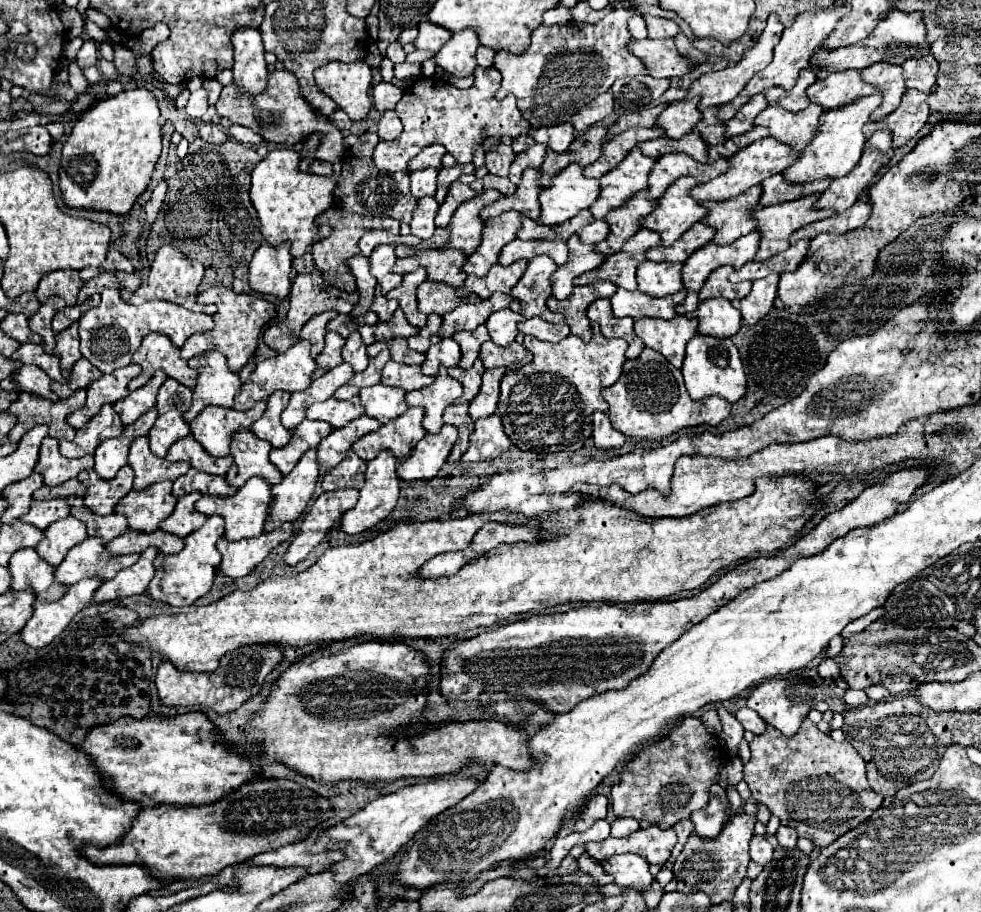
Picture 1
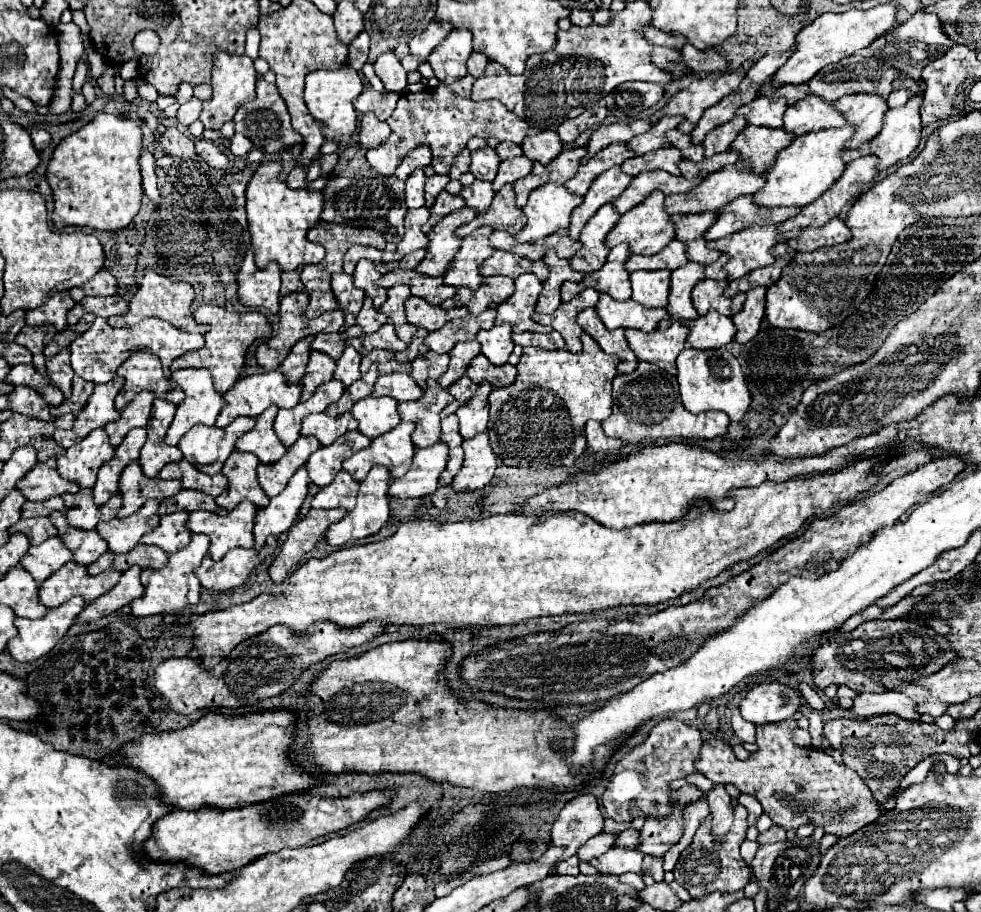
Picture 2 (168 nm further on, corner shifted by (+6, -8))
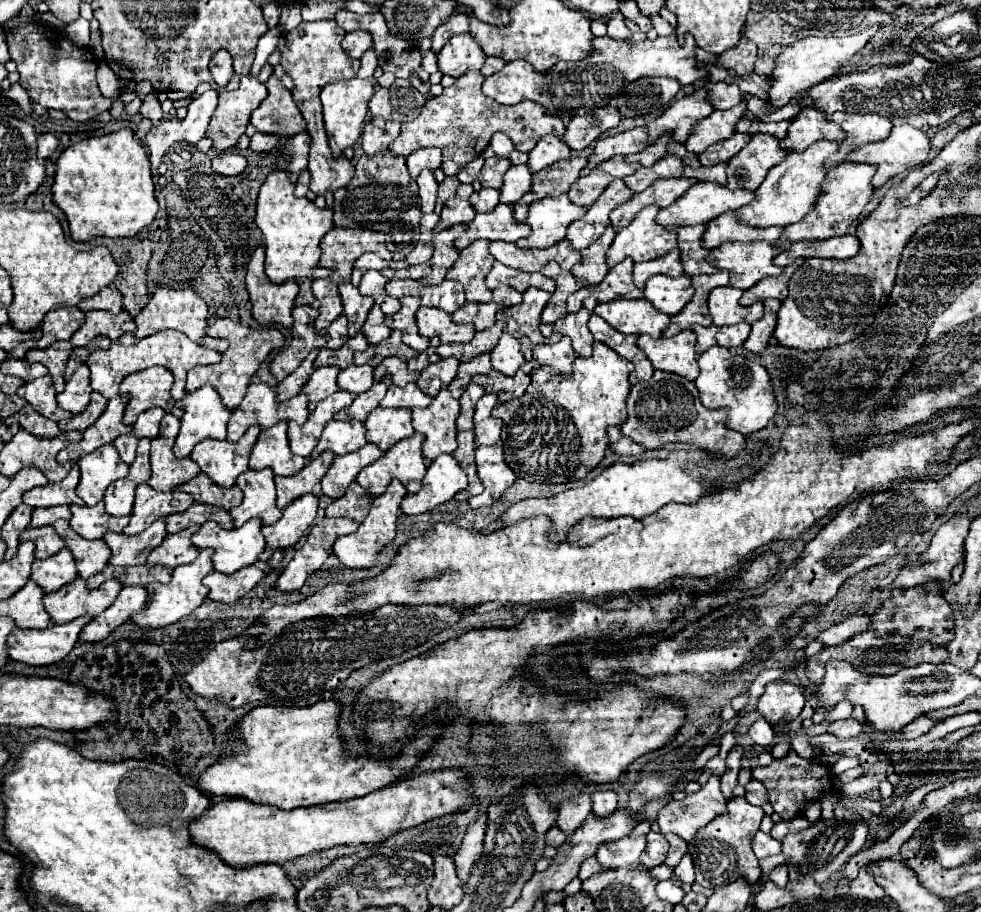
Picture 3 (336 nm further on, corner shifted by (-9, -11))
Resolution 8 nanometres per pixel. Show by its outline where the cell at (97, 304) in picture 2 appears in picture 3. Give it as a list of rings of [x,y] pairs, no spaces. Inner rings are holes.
[[[95,310],[95,312],[87,312],[85,324],[71,336],[71,344],[73,346],[87,346],[89,340],[93,340],[97,336],[107,336],[115,342],[125,332],[133,332],[133,330],[135,330],[135,322],[127,312],[113,316],[103,310]]]

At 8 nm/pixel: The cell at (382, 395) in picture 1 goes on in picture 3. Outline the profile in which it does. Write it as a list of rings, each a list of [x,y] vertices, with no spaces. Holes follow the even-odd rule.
[[[375,408],[365,420],[367,442],[379,446],[381,452],[387,452],[399,440],[413,436],[411,412],[405,408]]]

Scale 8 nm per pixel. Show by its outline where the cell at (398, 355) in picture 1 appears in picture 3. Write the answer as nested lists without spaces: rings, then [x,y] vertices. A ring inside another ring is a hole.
[[[385,358],[385,360],[375,368],[375,372],[373,372],[375,380],[381,380],[381,378],[387,376],[387,374],[391,376],[393,384],[397,384],[397,386],[405,386],[405,384],[415,382],[415,380],[419,378],[419,372],[409,372],[409,370],[407,370],[407,364],[405,364],[403,360],[399,360],[399,358]]]

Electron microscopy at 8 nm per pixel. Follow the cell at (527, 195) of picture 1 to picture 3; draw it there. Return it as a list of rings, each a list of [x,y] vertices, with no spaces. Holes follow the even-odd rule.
[[[497,204],[493,212],[477,214],[475,220],[467,226],[467,232],[455,242],[457,250],[463,250],[475,240],[503,240],[503,242],[517,242],[519,238],[525,238],[531,234],[531,228],[527,224],[517,224],[513,220],[513,206]]]

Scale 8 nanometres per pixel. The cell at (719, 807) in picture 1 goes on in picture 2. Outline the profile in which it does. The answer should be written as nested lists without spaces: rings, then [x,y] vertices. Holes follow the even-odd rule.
[[[716,785],[712,791],[708,791],[708,807],[712,817],[712,835],[724,837],[730,831],[732,825],[732,799],[726,793],[722,785]]]

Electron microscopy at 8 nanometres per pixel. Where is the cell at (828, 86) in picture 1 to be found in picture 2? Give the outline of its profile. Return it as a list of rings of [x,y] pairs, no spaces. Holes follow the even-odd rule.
[[[806,95],[784,113],[784,129],[794,135],[810,131],[822,131],[832,127],[844,127],[846,119],[836,111],[834,103],[818,99],[818,95]]]

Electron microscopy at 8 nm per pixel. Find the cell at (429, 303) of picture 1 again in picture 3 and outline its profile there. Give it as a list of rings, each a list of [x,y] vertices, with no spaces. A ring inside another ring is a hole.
[[[421,308],[417,312],[419,334],[425,338],[437,336],[441,344],[465,344],[473,338],[475,330],[471,324],[455,324],[451,316],[439,308]]]

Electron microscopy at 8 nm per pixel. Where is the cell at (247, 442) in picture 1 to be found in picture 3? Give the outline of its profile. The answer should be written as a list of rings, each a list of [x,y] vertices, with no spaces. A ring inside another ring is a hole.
[[[247,470],[237,478],[237,486],[243,490],[245,498],[241,506],[231,510],[235,528],[243,526],[251,518],[259,518],[265,526],[281,518],[281,510],[275,506],[275,474],[271,470]]]

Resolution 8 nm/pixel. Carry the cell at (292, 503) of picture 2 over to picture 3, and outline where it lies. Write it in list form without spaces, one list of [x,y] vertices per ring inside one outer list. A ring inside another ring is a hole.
[[[305,494],[285,508],[281,520],[277,520],[271,526],[263,526],[261,532],[267,540],[267,546],[265,552],[259,556],[259,560],[269,560],[273,552],[279,548],[285,550],[295,546],[299,538],[305,534],[305,530],[311,526],[311,522],[315,520],[317,502],[319,500],[315,494]]]

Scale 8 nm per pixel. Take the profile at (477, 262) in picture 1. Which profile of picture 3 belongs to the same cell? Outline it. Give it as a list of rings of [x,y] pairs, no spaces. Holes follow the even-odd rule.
[[[475,240],[471,246],[459,252],[459,260],[447,270],[447,280],[463,284],[467,302],[491,302],[491,292],[485,286],[485,276],[491,270],[495,258],[489,254],[487,240]]]

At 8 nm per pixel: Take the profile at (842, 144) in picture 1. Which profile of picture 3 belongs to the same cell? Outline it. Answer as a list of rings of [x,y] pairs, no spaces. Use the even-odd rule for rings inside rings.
[[[819,140],[813,146],[809,146],[805,152],[789,152],[787,158],[767,174],[763,180],[763,186],[755,192],[753,202],[737,210],[739,222],[755,228],[767,228],[767,226],[789,226],[799,220],[815,206],[815,200],[819,196],[819,186],[825,180],[827,170],[823,170],[823,162],[839,150],[837,142]]]

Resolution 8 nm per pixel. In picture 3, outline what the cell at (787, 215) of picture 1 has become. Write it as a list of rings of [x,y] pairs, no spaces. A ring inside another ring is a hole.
[[[727,242],[713,248],[707,262],[711,262],[715,268],[729,270],[729,286],[747,290],[767,276],[781,274],[781,268],[773,264],[777,252],[779,248],[769,242]]]

